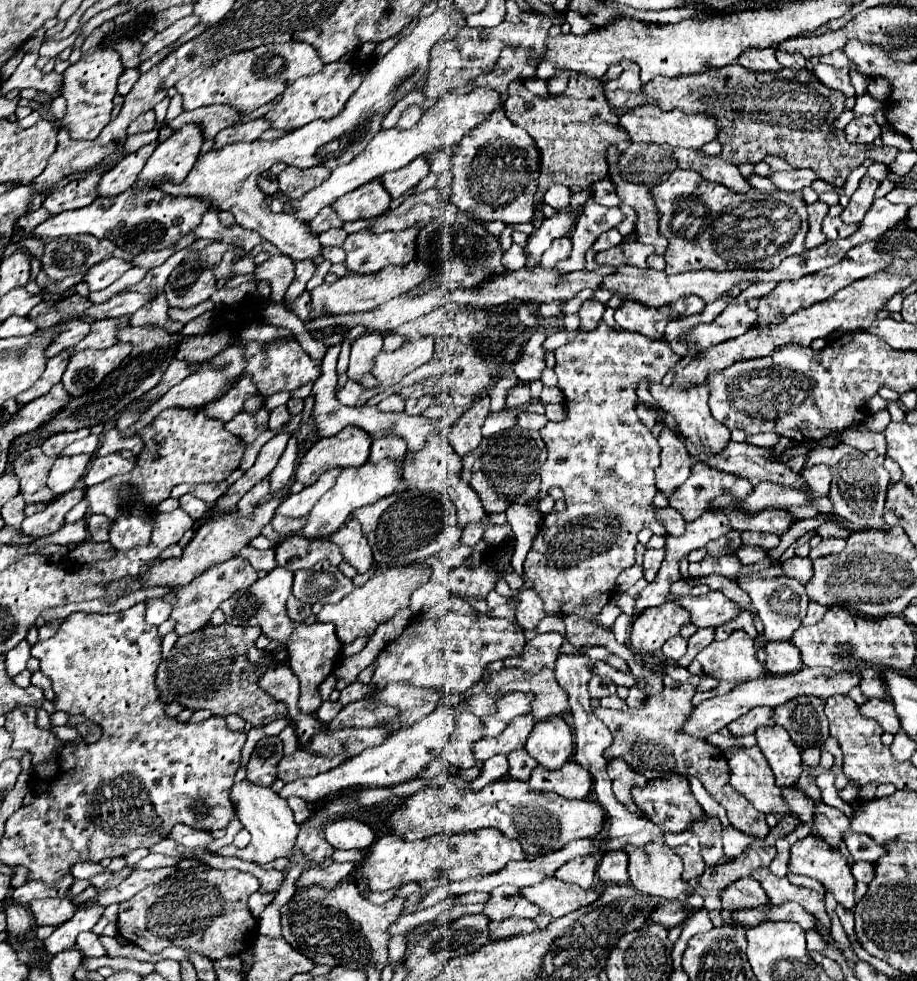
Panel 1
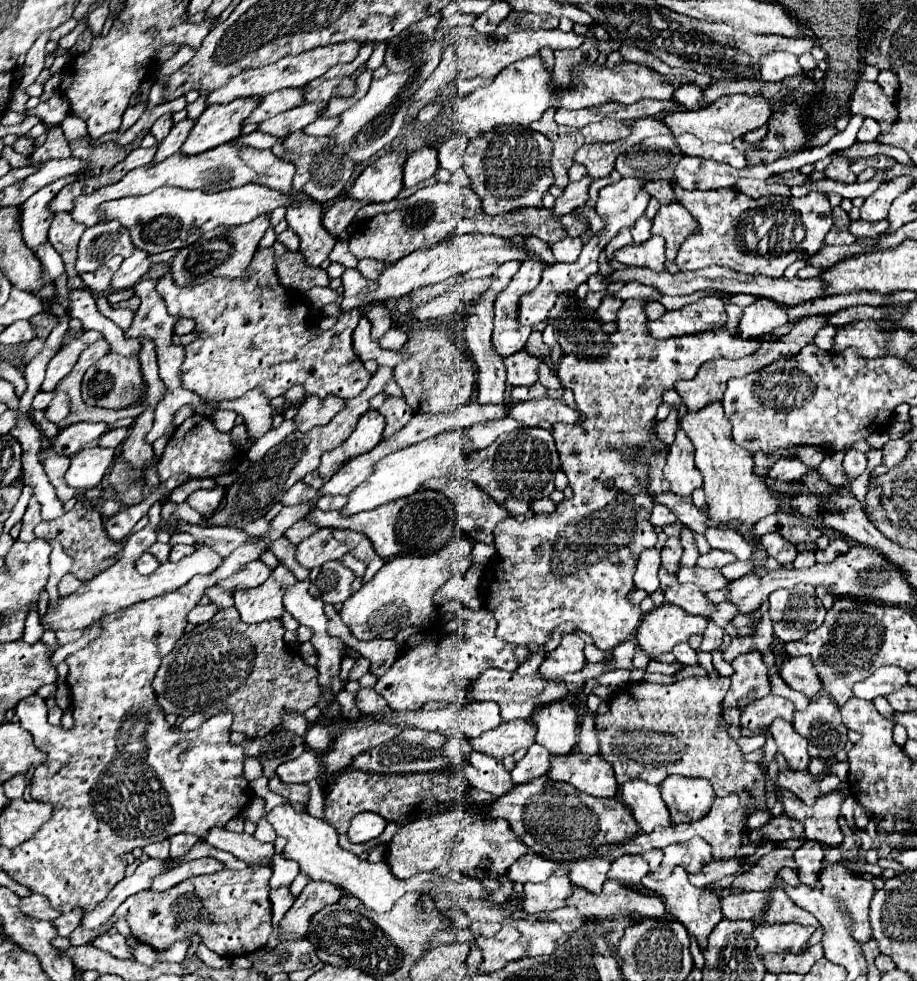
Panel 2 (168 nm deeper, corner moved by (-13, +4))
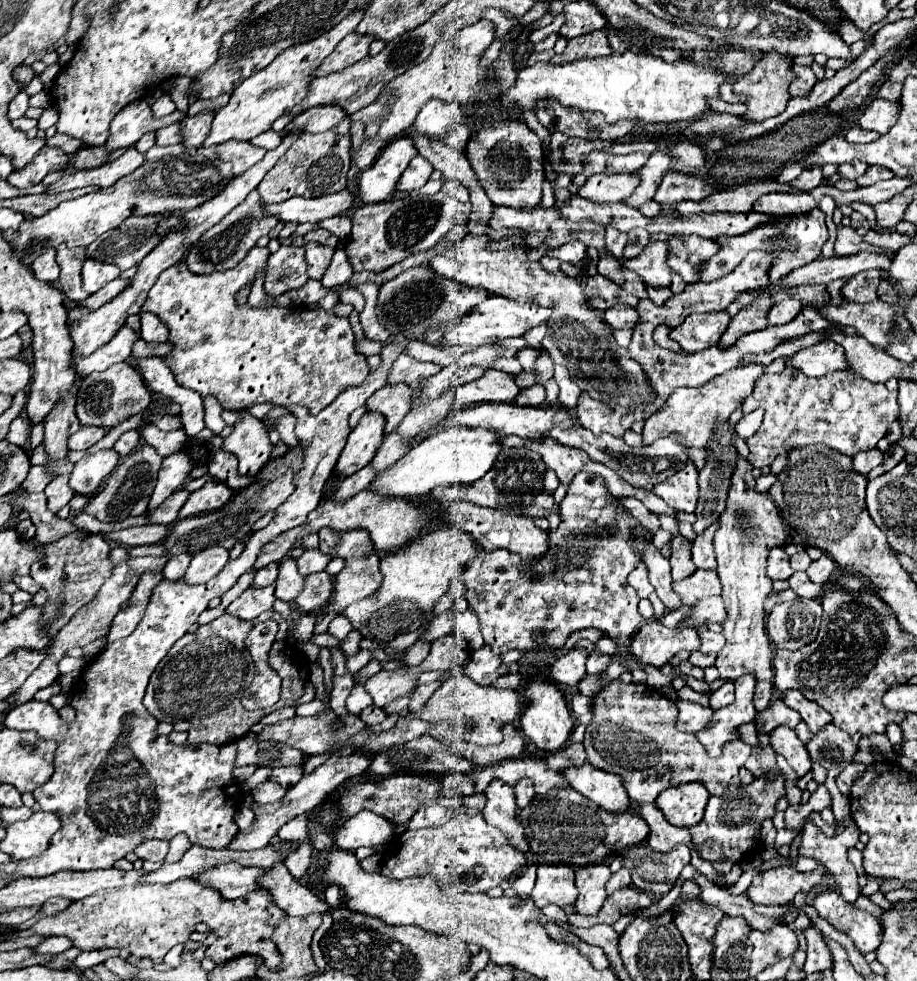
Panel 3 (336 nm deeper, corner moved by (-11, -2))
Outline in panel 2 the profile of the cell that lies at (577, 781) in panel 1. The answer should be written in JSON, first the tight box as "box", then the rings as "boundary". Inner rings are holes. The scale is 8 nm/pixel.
{"box":[546,753,618,797],"boundary":[[[570,753],[564,757],[550,757],[550,771],[546,773],[552,781],[564,781],[594,797],[614,797],[618,791],[612,767],[600,755]]]}

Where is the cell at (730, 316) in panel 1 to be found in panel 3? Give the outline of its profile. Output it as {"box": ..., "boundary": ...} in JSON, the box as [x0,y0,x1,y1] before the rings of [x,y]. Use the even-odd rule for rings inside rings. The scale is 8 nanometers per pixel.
{"box":[770,299,802,325],"boundary":[[[786,299],[786,301],[778,303],[778,305],[774,305],[774,309],[770,309],[770,325],[790,323],[800,311],[802,311],[802,301]]]}

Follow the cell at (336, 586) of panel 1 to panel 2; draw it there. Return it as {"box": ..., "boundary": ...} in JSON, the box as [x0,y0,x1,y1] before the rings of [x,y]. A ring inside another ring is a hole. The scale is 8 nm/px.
{"box":[310,561,356,603],"boundary":[[[328,561],[320,571],[310,571],[310,593],[324,603],[344,603],[352,595],[356,575],[340,561]]]}

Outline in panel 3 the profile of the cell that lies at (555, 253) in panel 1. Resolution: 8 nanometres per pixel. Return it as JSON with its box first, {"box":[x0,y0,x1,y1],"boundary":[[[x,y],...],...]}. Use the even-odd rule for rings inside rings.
{"box":[550,241,586,263],"boundary":[[[570,241],[558,249],[552,249],[550,257],[560,259],[560,261],[568,261],[568,263],[578,263],[586,257],[586,245],[582,241]]]}

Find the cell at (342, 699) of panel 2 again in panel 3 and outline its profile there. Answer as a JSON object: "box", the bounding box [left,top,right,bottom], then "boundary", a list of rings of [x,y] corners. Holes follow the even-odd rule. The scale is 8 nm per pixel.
{"box":[346,685,372,715],"boundary":[[[356,685],[350,693],[350,697],[346,699],[346,707],[352,715],[358,715],[362,709],[366,709],[368,705],[372,705],[372,697],[370,693],[364,689],[364,685]]]}

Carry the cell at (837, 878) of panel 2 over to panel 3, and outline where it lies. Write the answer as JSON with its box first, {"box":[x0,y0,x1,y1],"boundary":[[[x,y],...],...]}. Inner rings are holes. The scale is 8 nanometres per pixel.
{"box":[814,891,882,955],"boundary":[[[824,891],[816,895],[814,907],[818,915],[826,919],[834,929],[850,935],[862,955],[878,949],[882,941],[882,909],[868,897],[860,895],[860,899],[854,903],[846,903],[842,901],[840,893]]]}

